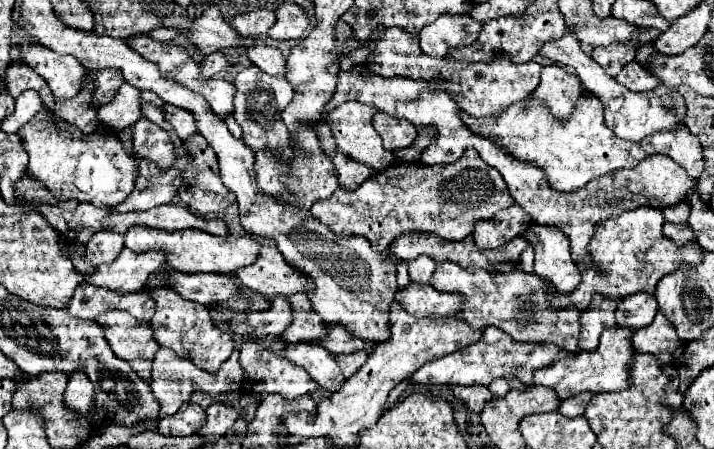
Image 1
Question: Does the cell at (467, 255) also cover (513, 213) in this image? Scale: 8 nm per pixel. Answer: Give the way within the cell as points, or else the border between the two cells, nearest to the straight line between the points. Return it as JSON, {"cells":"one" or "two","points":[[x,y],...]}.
{"cells":"two","points":[[472,234],[473,244],[477,247],[477,250],[496,250],[498,247],[504,246],[506,243],[512,242],[512,239],[522,236]]}

